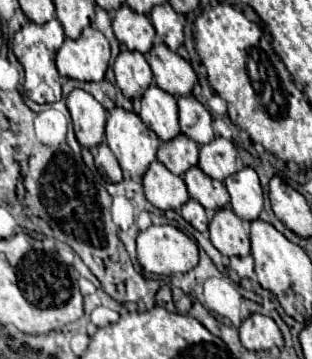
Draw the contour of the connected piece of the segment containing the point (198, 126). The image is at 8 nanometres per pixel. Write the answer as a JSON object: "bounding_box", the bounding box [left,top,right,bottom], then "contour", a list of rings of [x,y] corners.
{"bounding_box":[178,95,214,145],"contour":[[[192,95],[178,99],[178,113],[180,113],[180,129],[192,141],[204,145],[206,141],[214,139],[212,131],[212,115],[210,111]]]}

